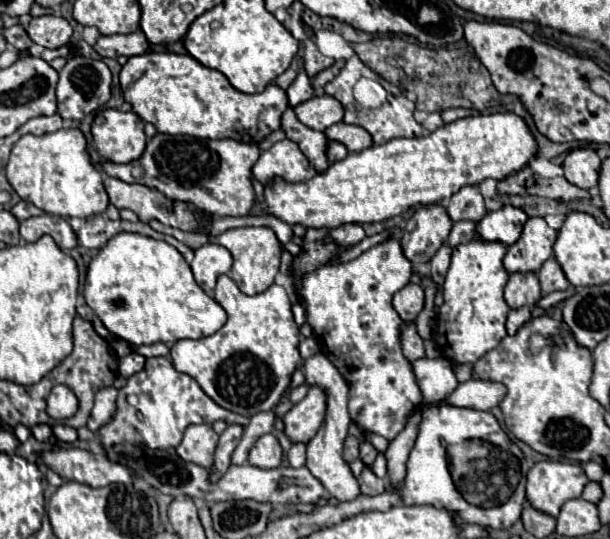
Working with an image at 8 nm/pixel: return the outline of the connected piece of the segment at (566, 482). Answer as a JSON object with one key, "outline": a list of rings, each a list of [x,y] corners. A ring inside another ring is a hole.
{"outline":[[[543,460],[527,474],[527,500],[533,508],[557,516],[563,502],[579,498],[587,482],[581,464]]]}

